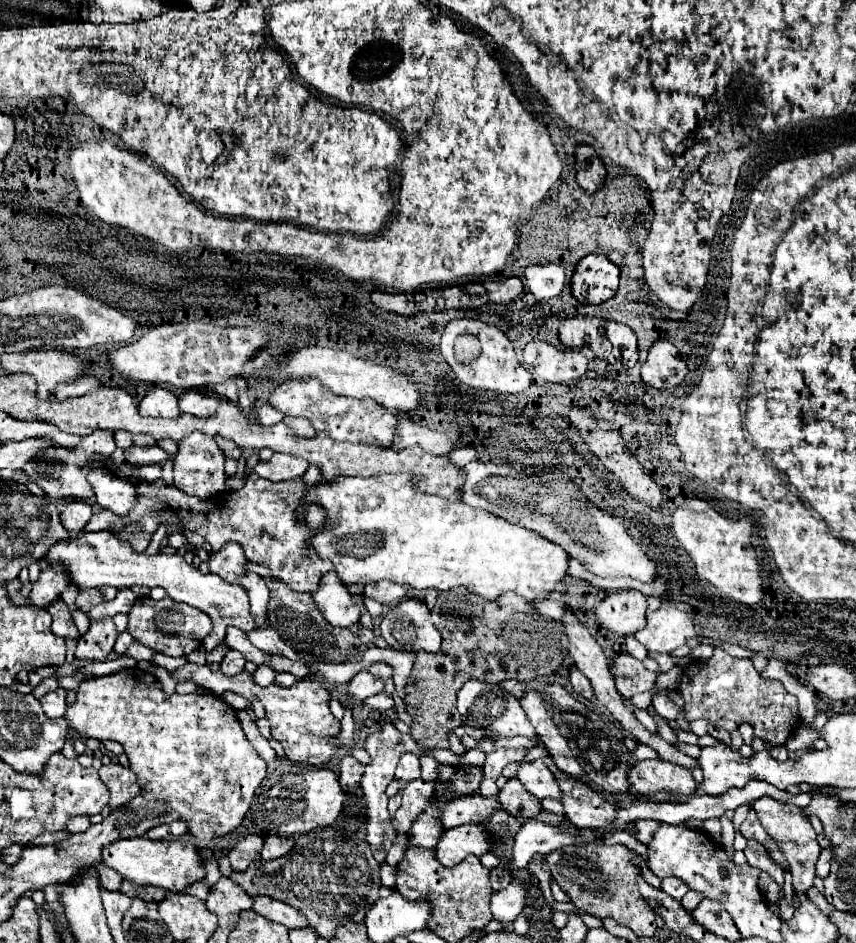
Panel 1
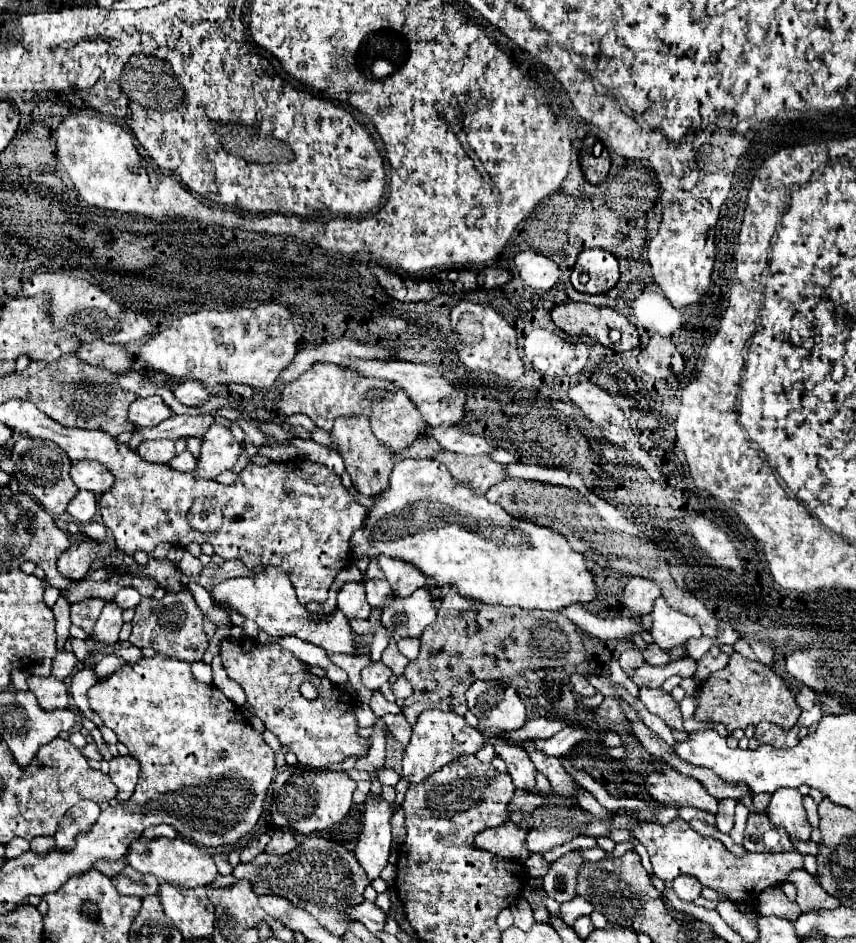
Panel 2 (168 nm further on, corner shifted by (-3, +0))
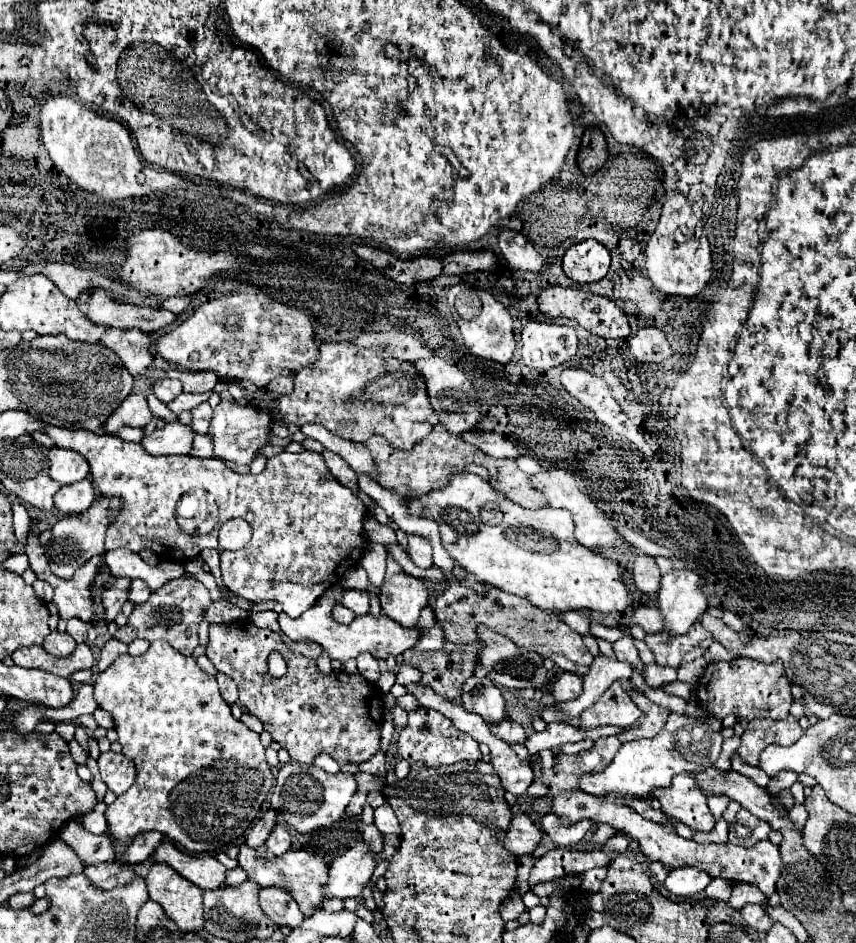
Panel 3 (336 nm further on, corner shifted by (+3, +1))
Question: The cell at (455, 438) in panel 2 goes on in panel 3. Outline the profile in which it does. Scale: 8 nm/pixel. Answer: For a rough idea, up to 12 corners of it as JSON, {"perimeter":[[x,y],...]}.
{"perimeter":[[472,430],[462,440],[494,458],[520,458],[518,446],[496,432]]}

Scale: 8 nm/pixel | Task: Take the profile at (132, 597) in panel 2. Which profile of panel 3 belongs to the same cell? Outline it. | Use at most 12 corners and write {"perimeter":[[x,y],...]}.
{"perimeter":[[134,580],[130,586],[130,602],[142,604],[152,590],[144,580]]}

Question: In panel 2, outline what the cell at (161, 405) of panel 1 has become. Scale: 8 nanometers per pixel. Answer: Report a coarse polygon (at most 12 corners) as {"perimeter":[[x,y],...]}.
{"perimeter":[[138,397],[128,419],[154,427],[172,415],[162,397]]}

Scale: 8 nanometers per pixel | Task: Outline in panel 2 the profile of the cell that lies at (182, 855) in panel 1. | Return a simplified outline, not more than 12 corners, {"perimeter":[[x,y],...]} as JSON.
{"perimeter":[[182,837],[132,841],[126,865],[180,889],[218,875]]}

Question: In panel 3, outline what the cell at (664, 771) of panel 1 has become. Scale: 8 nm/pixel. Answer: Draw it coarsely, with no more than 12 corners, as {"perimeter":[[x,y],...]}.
{"perimeter":[[690,774],[656,790],[662,810],[692,830],[716,824]]}

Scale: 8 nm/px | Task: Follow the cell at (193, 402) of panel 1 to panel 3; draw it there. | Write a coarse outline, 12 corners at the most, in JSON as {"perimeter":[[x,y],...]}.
{"perimeter":[[160,378],[152,392],[162,402],[182,394],[182,382]]}

